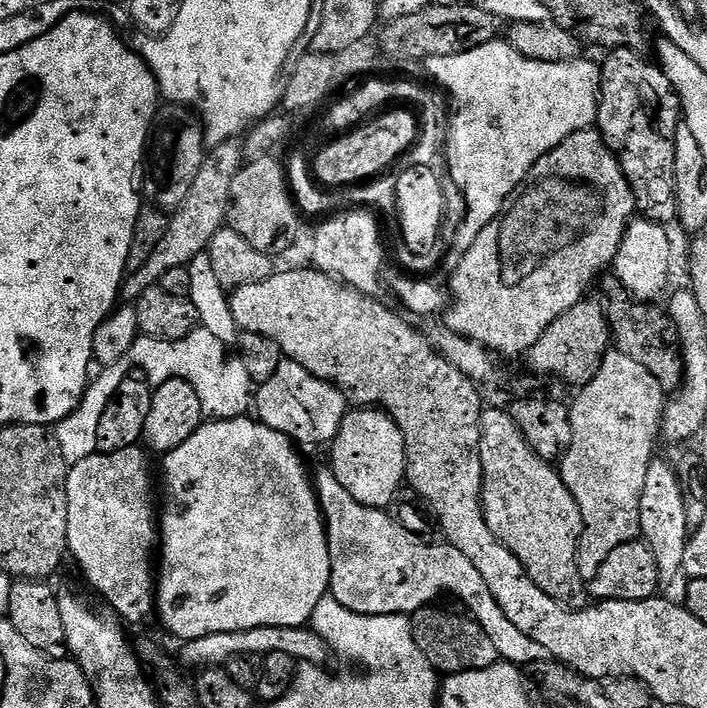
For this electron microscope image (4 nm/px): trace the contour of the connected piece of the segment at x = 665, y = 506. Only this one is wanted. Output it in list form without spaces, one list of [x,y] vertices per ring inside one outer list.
[[[660,458],[653,459],[646,470],[646,486],[642,486],[640,531],[644,543],[654,554],[654,562],[658,562],[658,574],[664,582],[674,579],[676,575],[679,577],[684,570],[684,555],[690,535],[684,493],[682,481],[676,477],[675,467]]]

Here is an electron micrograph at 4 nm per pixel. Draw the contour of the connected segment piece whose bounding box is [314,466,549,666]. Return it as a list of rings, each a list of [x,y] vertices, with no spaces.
[[[324,466],[324,469],[322,469],[320,473],[315,473],[314,487],[316,490],[316,497],[320,499],[320,509],[322,510],[322,514],[324,515],[324,527],[328,530],[328,549],[330,550],[330,582],[328,583],[328,587],[330,589],[331,596],[335,598],[336,601],[339,602],[339,604],[341,604],[342,606],[346,606],[346,610],[350,610],[354,614],[362,614],[363,616],[408,616],[409,614],[416,612],[419,608],[429,607],[429,605],[431,605],[433,602],[439,601],[436,600],[439,598],[439,596],[444,596],[447,594],[447,592],[449,592],[449,594],[452,595],[454,599],[461,600],[461,602],[465,604],[465,606],[463,605],[463,607],[467,609],[472,619],[476,620],[482,626],[482,630],[486,630],[486,634],[490,634],[490,638],[494,642],[494,650],[498,650],[498,654],[500,655],[501,661],[507,662],[509,664],[514,664],[517,666],[529,666],[534,663],[542,663],[549,659],[548,651],[545,650],[545,648],[542,647],[541,644],[539,644],[539,642],[534,642],[534,638],[526,638],[526,634],[522,634],[522,630],[518,630],[518,626],[514,626],[514,622],[510,622],[510,618],[506,618],[506,614],[502,614],[502,606],[498,606],[498,602],[494,598],[494,594],[490,594],[490,586],[486,586],[486,582],[482,582],[482,574],[478,574],[478,570],[474,565],[472,565],[472,563],[470,562],[470,558],[466,558],[466,554],[462,554],[462,550],[458,550],[457,548],[455,548],[453,544],[447,542],[439,542],[440,544],[432,544],[436,542],[429,542],[427,539],[415,536],[414,534],[410,534],[409,532],[407,532],[407,530],[405,530],[402,527],[402,525],[398,523],[398,521],[396,521],[395,515],[389,514],[387,511],[378,508],[362,506],[362,502],[356,501],[355,498],[352,497],[352,495],[350,495],[346,491],[346,486],[342,486],[342,482],[338,482],[338,478],[336,477],[336,475],[332,473],[331,467]]]

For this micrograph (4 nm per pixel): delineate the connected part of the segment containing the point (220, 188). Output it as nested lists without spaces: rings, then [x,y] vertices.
[[[239,139],[217,144],[205,155],[202,170],[198,170],[198,178],[194,178],[194,186],[190,186],[190,194],[186,194],[186,202],[182,202],[182,206],[171,213],[162,242],[158,242],[154,254],[146,258],[146,266],[142,266],[142,270],[131,273],[125,279],[122,285],[125,301],[139,300],[147,288],[159,285],[162,274],[187,268],[191,260],[207,253],[208,243],[212,241],[214,234],[218,234],[218,230],[225,227],[230,206],[230,185],[234,183],[244,157],[244,149]]]

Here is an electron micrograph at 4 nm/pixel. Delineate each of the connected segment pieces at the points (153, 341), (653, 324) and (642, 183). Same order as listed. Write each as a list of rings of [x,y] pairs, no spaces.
[[[197,327],[195,332],[183,336],[181,340],[161,340],[154,336],[141,335],[130,346],[127,360],[107,365],[100,377],[93,379],[80,399],[80,405],[65,420],[55,425],[54,435],[62,450],[62,458],[68,465],[82,462],[82,458],[95,456],[98,442],[98,422],[102,419],[102,410],[114,398],[118,386],[129,379],[128,366],[141,368],[143,379],[155,386],[167,380],[185,380],[194,386],[198,393],[198,402],[202,404],[205,417],[218,420],[230,420],[243,416],[249,411],[254,400],[254,385],[246,374],[246,366],[238,358],[228,360],[226,346],[214,338],[206,329]]]
[[[609,278],[604,288],[608,291],[606,311],[615,351],[626,354],[626,358],[634,358],[634,362],[639,362],[641,366],[646,366],[646,370],[650,370],[650,374],[658,378],[665,393],[675,393],[682,379],[682,357],[680,339],[667,311],[655,303],[633,298],[615,278]]]
[[[613,48],[605,55],[608,57],[602,60],[602,67],[600,69],[600,104],[596,107],[595,127],[606,142],[606,146],[618,158],[618,162],[626,174],[626,178],[630,182],[630,190],[636,199],[637,213],[639,213],[643,219],[653,220],[656,224],[668,226],[671,225],[671,220],[673,223],[673,221],[677,219],[676,187],[674,186],[674,138],[676,137],[676,127],[682,122],[680,99],[677,98],[676,91],[670,86],[670,78],[666,78],[664,69],[660,67],[659,63],[653,62],[651,59],[648,61],[646,57],[640,55],[644,54],[630,48]]]

